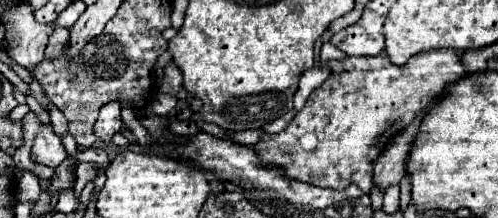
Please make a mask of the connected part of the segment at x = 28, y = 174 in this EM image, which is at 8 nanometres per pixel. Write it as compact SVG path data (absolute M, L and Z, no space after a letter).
M23 170L17 184L17 202L25 202L25 200L37 202L39 192L41 192L39 178L31 170Z

